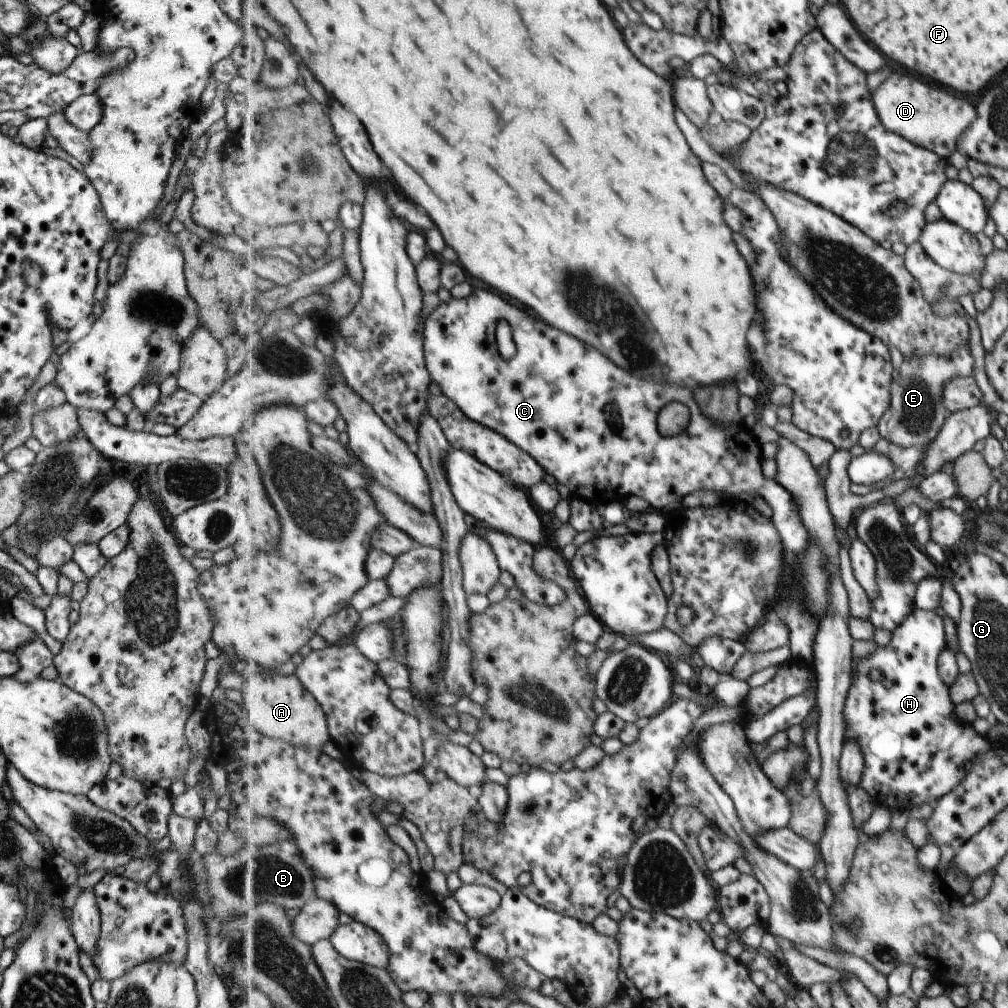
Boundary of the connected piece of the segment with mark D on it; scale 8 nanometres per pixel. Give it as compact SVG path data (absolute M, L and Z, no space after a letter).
M899 72L884 80L872 92L872 99L881 122L884 122L890 131L900 134L917 146L934 151L944 159L957 150L957 140L975 118L975 108L965 98L953 96L945 90L923 84L909 74Z

